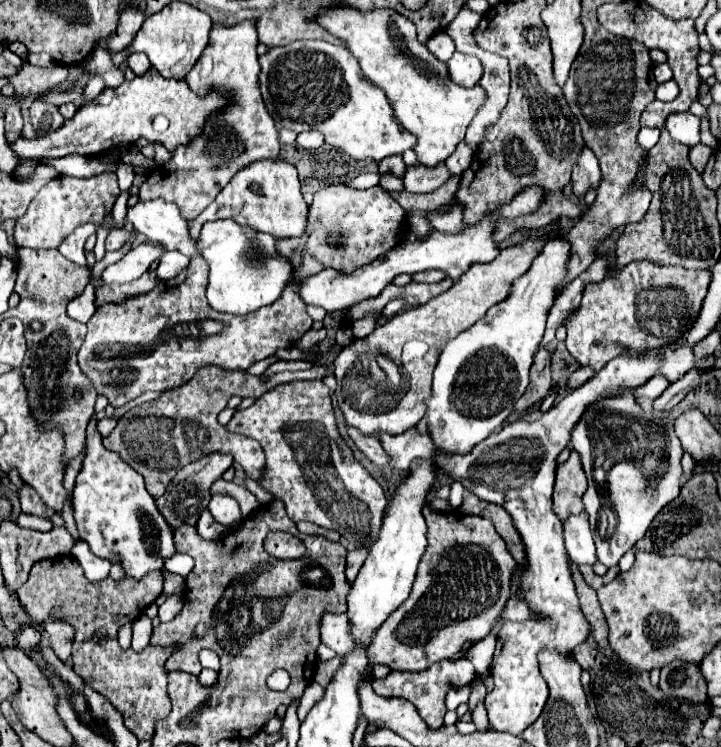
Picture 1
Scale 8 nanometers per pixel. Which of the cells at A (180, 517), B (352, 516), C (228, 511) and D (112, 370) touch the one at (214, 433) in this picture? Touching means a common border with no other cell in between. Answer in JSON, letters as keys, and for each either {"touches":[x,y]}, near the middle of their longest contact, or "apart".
{"A":{"touches":[190,464]},"B":{"touches":[258,442]},"C":"apart","D":{"touches":[202,367]}}

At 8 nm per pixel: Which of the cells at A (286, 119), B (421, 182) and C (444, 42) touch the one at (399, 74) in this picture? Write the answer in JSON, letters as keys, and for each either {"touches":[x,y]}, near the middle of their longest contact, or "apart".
{"A":{"touches":[385,95]},"B":{"touches":[433,166]},"C":{"touches":[433,54]}}

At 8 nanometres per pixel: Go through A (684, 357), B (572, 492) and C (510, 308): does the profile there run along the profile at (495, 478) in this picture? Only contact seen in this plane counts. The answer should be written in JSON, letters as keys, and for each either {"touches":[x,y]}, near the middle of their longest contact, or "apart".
{"A":{"touches":[661,361]},"B":{"touches":[552,495]},"C":{"touches":[471,448]}}

